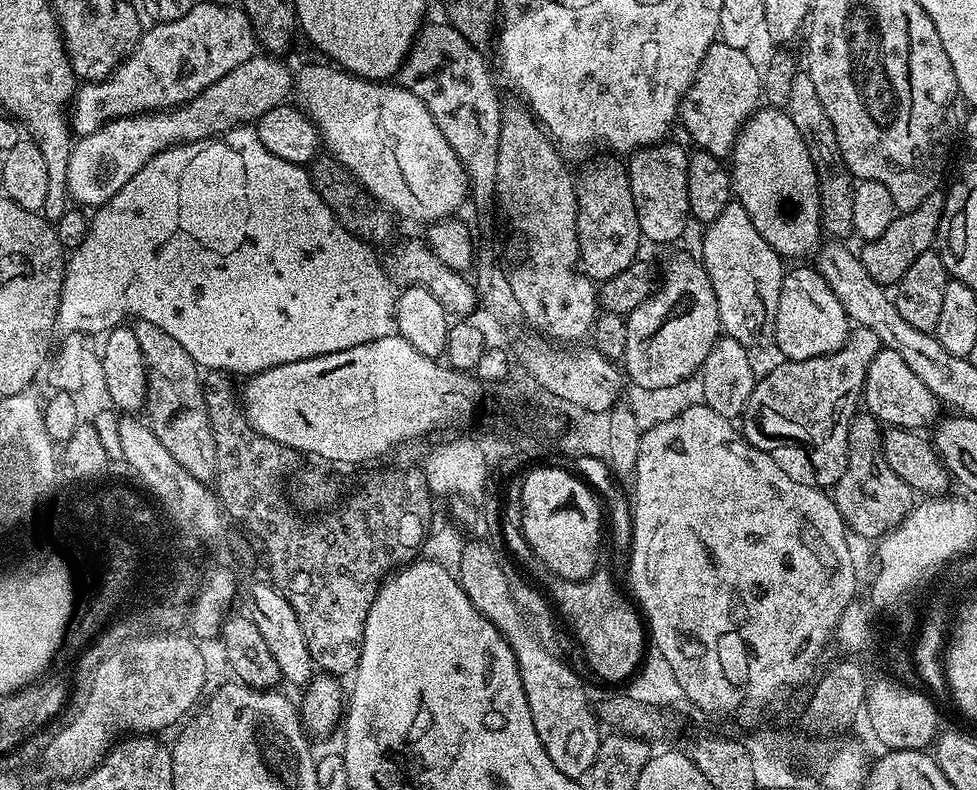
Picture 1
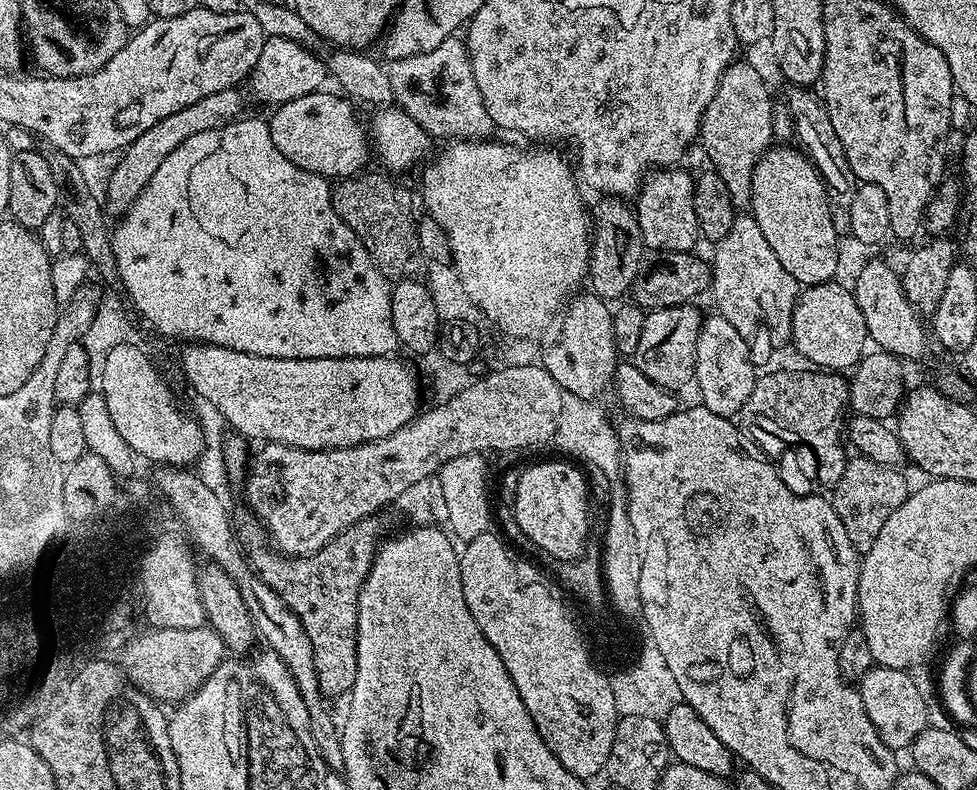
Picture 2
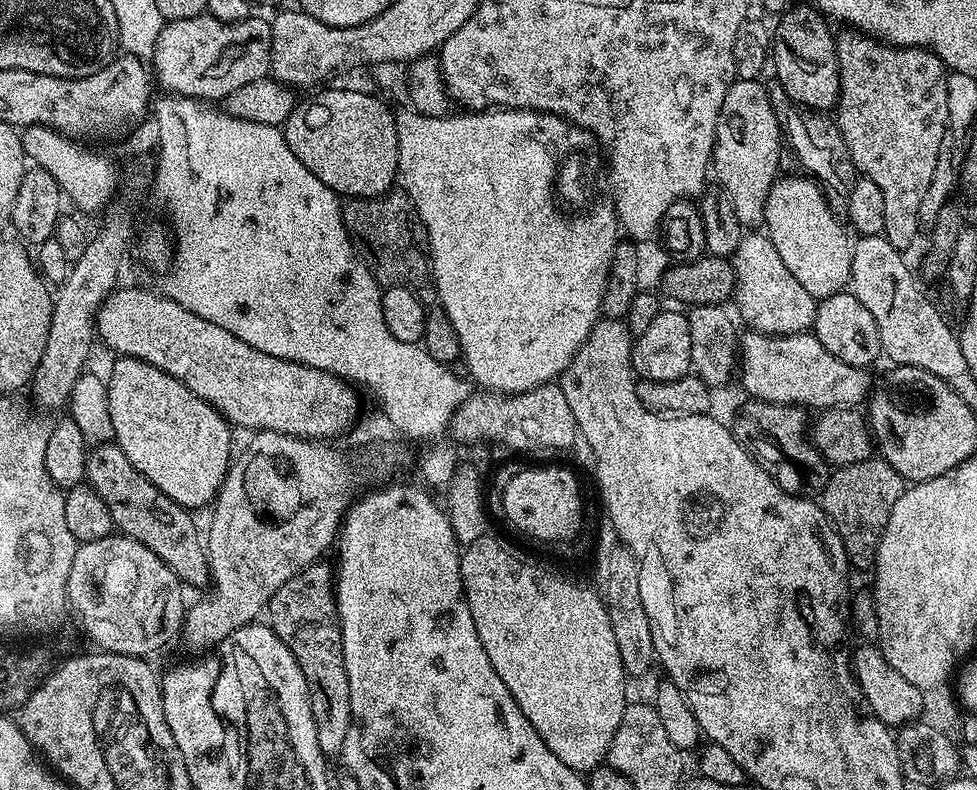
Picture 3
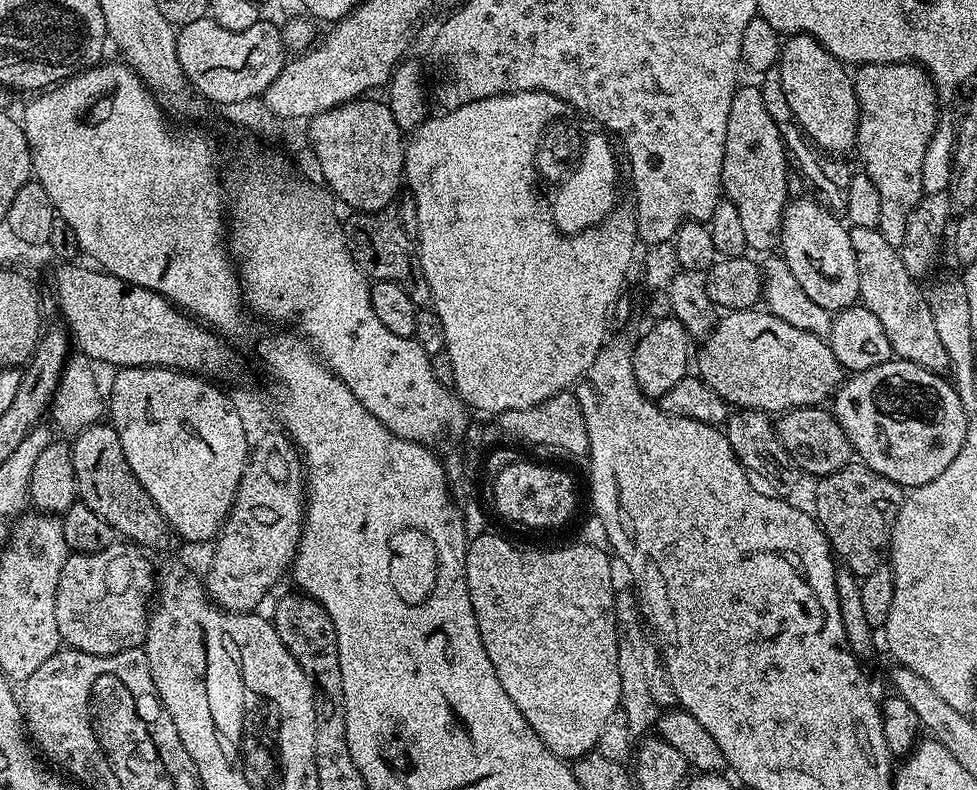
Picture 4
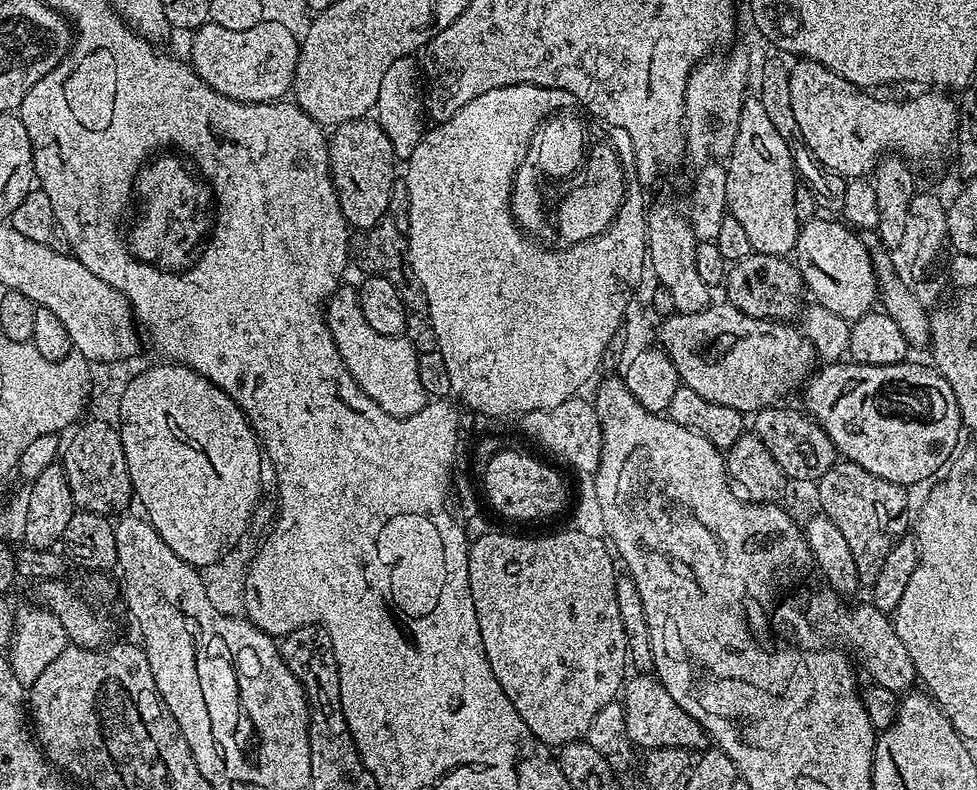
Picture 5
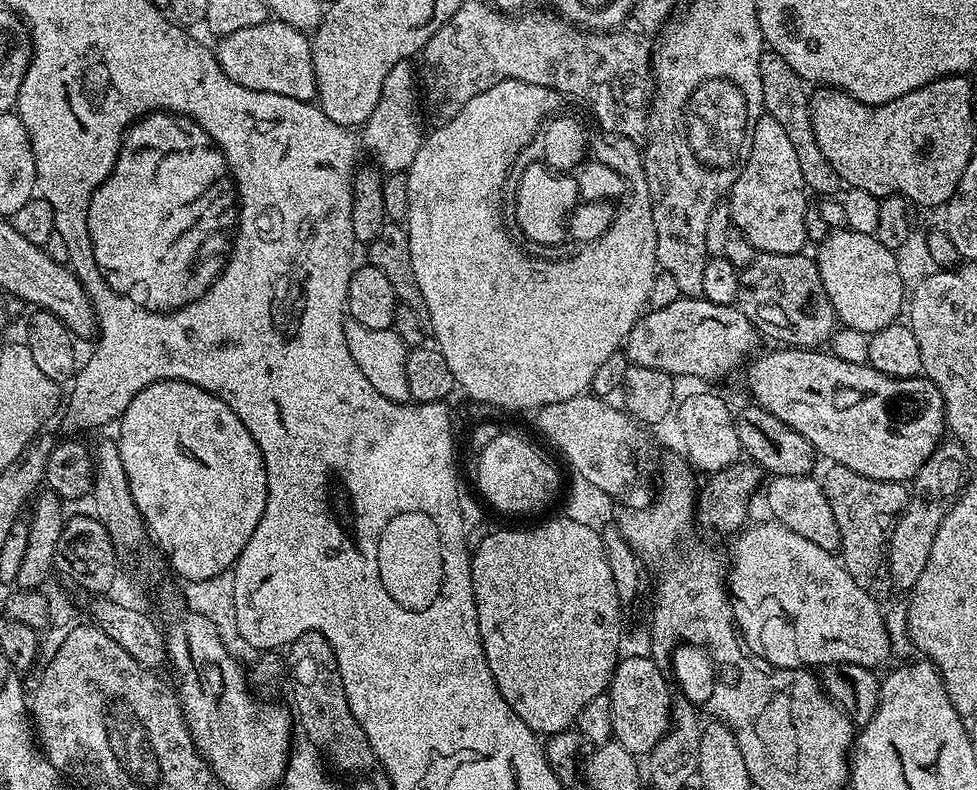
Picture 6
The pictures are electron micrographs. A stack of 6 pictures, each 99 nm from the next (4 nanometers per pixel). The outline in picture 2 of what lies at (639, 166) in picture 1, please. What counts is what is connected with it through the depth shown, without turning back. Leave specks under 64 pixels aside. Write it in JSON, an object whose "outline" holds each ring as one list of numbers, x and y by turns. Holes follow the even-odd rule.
{"outline":[[673,166,649,171,648,175,644,177,644,183,641,184,639,192,634,197,636,221,642,230,645,249,656,254,661,252,690,252,697,247,695,244,701,243,702,240,698,226,698,214,694,214,694,186,696,181,693,173,683,172,682,169,683,167]]}

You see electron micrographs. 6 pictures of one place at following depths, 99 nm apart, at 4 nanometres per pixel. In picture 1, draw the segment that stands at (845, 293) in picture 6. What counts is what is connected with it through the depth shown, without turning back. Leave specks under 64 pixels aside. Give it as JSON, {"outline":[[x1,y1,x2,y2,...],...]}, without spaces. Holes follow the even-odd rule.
{"outline":[[769,106,756,109,732,150,730,175,735,203,750,214,754,230,782,258,793,256,800,262,803,256,811,257,821,247,818,174,810,150,787,111]]}

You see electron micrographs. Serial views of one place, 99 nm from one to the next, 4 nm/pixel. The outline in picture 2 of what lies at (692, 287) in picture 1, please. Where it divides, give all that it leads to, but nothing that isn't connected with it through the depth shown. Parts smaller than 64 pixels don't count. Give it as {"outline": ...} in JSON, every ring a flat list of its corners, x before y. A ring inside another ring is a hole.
{"outline":[[695,303,679,304,658,308,645,315,634,363,646,378,650,378,650,382,669,390,680,390,687,380,689,383,695,377,698,330,702,319,702,312,696,307]]}

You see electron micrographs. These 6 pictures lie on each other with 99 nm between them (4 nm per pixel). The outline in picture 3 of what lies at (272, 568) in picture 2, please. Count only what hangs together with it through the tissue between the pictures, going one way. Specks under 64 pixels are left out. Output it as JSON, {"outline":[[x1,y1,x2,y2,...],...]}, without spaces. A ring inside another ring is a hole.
{"outline":[[324,563,311,564,309,568,302,569,297,576,278,586,278,590,268,603,266,620,274,630,274,634,278,634,278,638,282,638,282,642,294,654,298,666,302,666,302,674,306,678,308,687,310,710,314,714,314,730,318,738,318,746,324,757,332,758,332,756,339,757,344,751,352,715,350,714,350,678,346,678,346,658,340,629,340,615,336,609,334,568,331,563]]}

